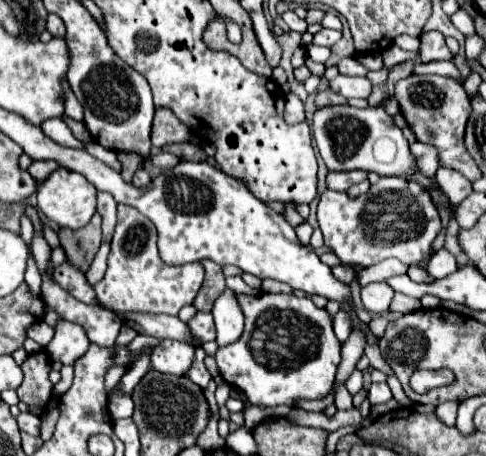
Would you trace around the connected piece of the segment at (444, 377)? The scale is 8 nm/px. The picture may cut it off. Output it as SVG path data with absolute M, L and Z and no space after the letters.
M421 370L421 372L415 372L415 376L411 378L411 388L419 394L425 394L433 388L439 388L439 386L447 386L447 384L453 384L453 372L451 370Z

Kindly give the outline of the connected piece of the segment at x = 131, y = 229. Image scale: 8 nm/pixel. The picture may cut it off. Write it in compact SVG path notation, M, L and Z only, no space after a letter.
M117 204L117 228L111 242L107 272L105 278L95 284L95 294L105 308L117 314L137 312L177 316L185 304L193 304L203 284L203 276L205 270L199 262L179 268L167 266L157 254L157 230L153 222L135 208Z

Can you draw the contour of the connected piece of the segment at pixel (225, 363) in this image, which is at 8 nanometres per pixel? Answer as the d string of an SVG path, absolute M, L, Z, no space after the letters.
M263 292L263 294L259 294L259 296L239 294L237 298L239 298L239 304L241 304L243 314L245 314L245 330L243 330L243 334L241 334L239 340L235 340L235 342L231 342L231 344L227 344L227 346L223 346L223 348L217 348L215 358L217 358L217 366L219 366L219 370L221 370L223 380L225 380L227 384L239 388L239 390L247 396L247 400L249 400L251 404L263 404L263 406L267 406L267 408L275 408L275 406L281 406L281 404L293 406L297 400L319 400L319 398L323 398L323 396L331 390L331 386L333 386L335 370L337 370L337 364L339 364L339 360L341 360L341 356L339 356L341 344L337 342L337 338L335 338L335 334L333 334L333 322L331 322L331 318L329 318L329 314L327 314L323 308L317 308L317 306L311 302L311 298L297 298L297 296L293 296L293 294L265 294L265 292Z

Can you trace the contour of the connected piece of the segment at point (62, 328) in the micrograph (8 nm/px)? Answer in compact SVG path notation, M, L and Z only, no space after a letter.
M59 320L55 324L55 336L45 346L45 352L51 360L57 360L61 364L73 364L83 352L89 348L89 338L85 330L73 322Z

